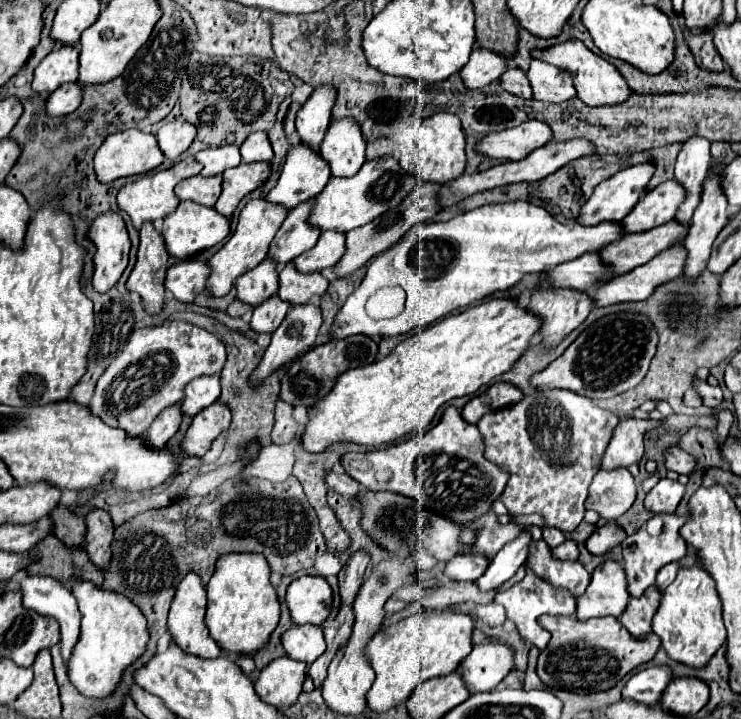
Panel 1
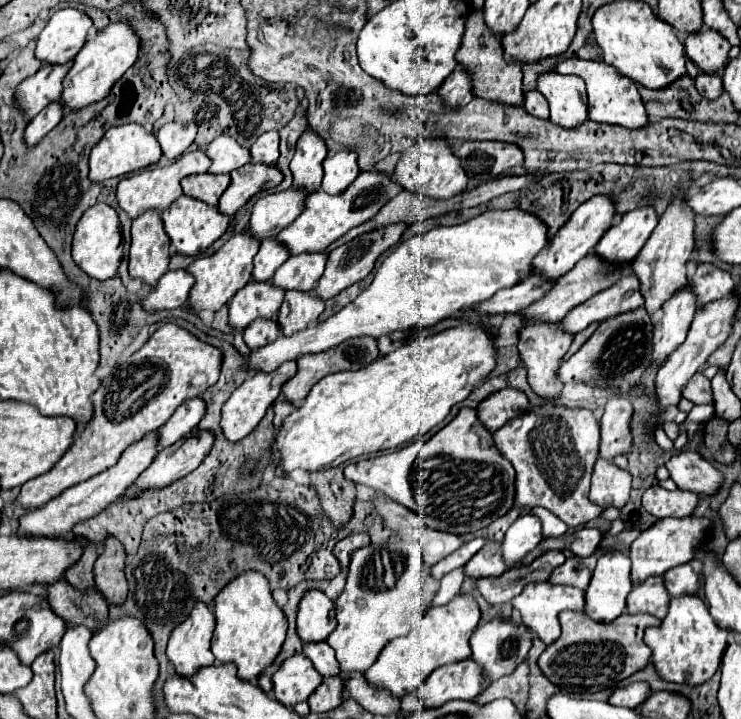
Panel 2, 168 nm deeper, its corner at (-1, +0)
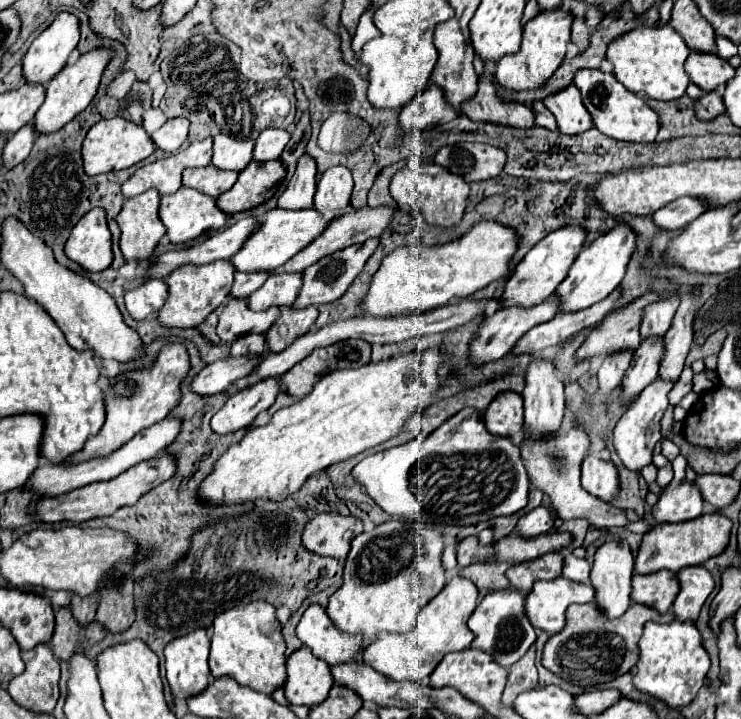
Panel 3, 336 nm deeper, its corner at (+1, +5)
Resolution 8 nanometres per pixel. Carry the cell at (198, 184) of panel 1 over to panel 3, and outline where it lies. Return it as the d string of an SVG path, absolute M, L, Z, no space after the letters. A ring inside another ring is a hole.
M206 165L202 169L186 169L182 183L196 191L204 191L208 197L218 197L228 191L238 179L236 171L216 169L214 165Z

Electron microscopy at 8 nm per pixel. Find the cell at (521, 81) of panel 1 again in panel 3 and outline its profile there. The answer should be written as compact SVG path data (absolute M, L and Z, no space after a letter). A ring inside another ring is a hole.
M534 101L532 103L532 111L534 111L534 121L540 127L546 127L550 131L556 131L556 121L552 117L552 113L546 109L546 105L542 101Z

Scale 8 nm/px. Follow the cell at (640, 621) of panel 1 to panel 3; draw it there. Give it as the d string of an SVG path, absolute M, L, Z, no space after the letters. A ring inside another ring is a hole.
M658 571L652 575L632 577L632 601L666 613L678 595L678 579L674 571Z

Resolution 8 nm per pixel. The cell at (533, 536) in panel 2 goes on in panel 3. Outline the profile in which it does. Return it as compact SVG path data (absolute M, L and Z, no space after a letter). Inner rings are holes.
M536 507L530 513L522 515L514 527L514 533L520 537L536 537L542 533L548 533L554 527L552 513L548 507Z

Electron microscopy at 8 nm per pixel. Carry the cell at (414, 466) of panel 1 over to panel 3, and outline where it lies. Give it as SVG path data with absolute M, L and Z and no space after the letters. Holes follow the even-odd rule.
M462 409L446 419L426 439L414 439L404 445L368 455L354 469L352 477L366 487L366 493L392 517L416 519L430 527L444 525L476 525L500 515L512 515L528 503L528 475L520 461L520 451L508 437L492 435L484 427L484 413L480 409Z

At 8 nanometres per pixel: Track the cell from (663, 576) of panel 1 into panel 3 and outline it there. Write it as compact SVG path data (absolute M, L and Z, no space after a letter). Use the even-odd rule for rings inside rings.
M702 565L684 567L676 573L676 577L680 581L680 593L674 599L674 613L682 621L696 621L706 597L714 589L714 579Z

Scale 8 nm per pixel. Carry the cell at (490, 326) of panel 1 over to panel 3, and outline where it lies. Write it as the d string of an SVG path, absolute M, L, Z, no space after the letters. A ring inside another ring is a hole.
M432 347L418 353L394 355L390 359L368 363L358 369L338 369L320 377L314 389L302 401L276 411L268 425L250 429L240 443L232 445L228 453L220 457L210 477L200 485L200 497L208 503L242 503L254 501L258 497L282 501L284 497L296 493L310 475L324 471L334 463L346 461L404 431L412 417L434 405L434 399L444 385L444 377L440 377L438 371L446 363L448 353Z

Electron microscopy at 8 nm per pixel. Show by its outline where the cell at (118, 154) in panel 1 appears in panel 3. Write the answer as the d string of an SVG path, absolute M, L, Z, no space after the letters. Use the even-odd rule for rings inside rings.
M120 115L112 117L112 119L102 119L96 125L92 125L92 129L88 131L84 143L82 143L82 159L84 159L84 171L88 175L100 175L108 173L108 171L120 171L126 167L132 167L134 163L146 159L148 155L154 153L154 141L150 139L150 135L136 125L134 121L128 121Z

